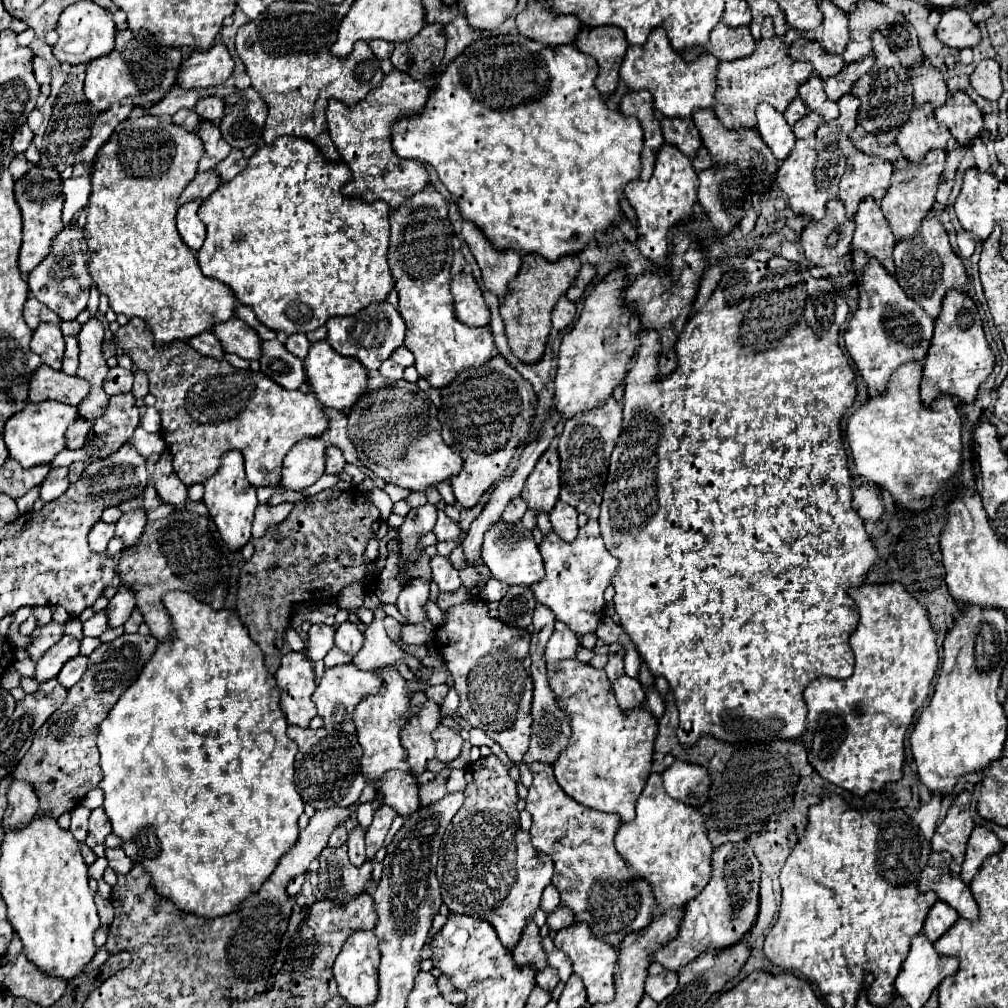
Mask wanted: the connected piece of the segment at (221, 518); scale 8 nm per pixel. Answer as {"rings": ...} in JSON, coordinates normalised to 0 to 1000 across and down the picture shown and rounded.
{"rings":[[[236,446],[224,448],[220,452],[218,464],[214,466],[212,472],[208,472],[208,476],[202,480],[202,484],[204,484],[202,500],[204,500],[204,504],[208,508],[208,512],[212,514],[220,536],[226,540],[228,546],[238,546],[248,536],[248,524],[250,524],[250,516],[252,516],[252,506],[256,502],[254,484],[244,476],[244,470],[242,470],[240,448],[236,448]]]}

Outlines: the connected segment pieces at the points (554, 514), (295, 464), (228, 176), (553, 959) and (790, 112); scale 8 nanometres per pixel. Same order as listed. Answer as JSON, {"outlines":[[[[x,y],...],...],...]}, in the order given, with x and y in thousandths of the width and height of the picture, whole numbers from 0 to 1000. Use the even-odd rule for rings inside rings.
{"outlines":[[[[554,496],[552,502],[546,506],[548,524],[562,538],[567,538],[571,534],[571,530],[573,530],[571,512],[573,512],[573,508],[567,502],[563,502],[562,498],[558,498],[558,496]]],[[[319,435],[298,437],[282,454],[278,482],[294,488],[308,484],[321,470],[321,448],[323,440]]],[[[230,149],[220,161],[212,165],[212,171],[218,175],[218,181],[228,181],[240,167],[244,165],[244,157],[240,155],[240,149]]],[[[546,929],[540,931],[540,942],[544,946],[544,956],[550,958],[554,962],[554,966],[556,966],[556,972],[562,974],[565,970],[565,966],[567,966],[567,954],[565,954],[565,950],[558,942],[554,942],[550,938],[550,935],[548,935]]],[[[788,97],[788,99],[784,101],[784,105],[780,107],[780,111],[778,111],[778,117],[780,117],[780,121],[782,121],[784,125],[788,125],[800,111],[802,111],[802,107],[800,107],[800,103],[796,101],[796,97]]]]}

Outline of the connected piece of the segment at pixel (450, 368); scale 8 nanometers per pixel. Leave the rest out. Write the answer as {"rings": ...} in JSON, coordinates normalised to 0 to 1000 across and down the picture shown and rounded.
{"rings":[[[419,188],[407,194],[399,204],[387,208],[387,248],[385,248],[385,262],[389,276],[393,278],[395,288],[395,310],[403,319],[403,337],[401,343],[409,347],[413,353],[413,367],[419,375],[423,375],[431,385],[438,385],[446,381],[446,375],[450,371],[466,365],[466,363],[478,363],[478,359],[484,359],[492,349],[490,335],[484,323],[480,325],[468,325],[452,317],[450,302],[448,302],[448,290],[446,290],[446,262],[448,262],[448,242],[446,234],[450,234],[450,226],[444,220],[444,198],[431,190],[431,188]]]}

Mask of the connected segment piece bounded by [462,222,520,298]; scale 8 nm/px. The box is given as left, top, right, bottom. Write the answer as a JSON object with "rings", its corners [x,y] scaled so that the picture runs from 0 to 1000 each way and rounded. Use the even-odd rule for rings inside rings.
{"rings":[[[460,220],[458,232],[476,264],[482,286],[488,288],[492,294],[500,296],[502,282],[510,278],[516,268],[516,252],[508,246],[494,248],[492,244],[488,244],[470,220]]]}

